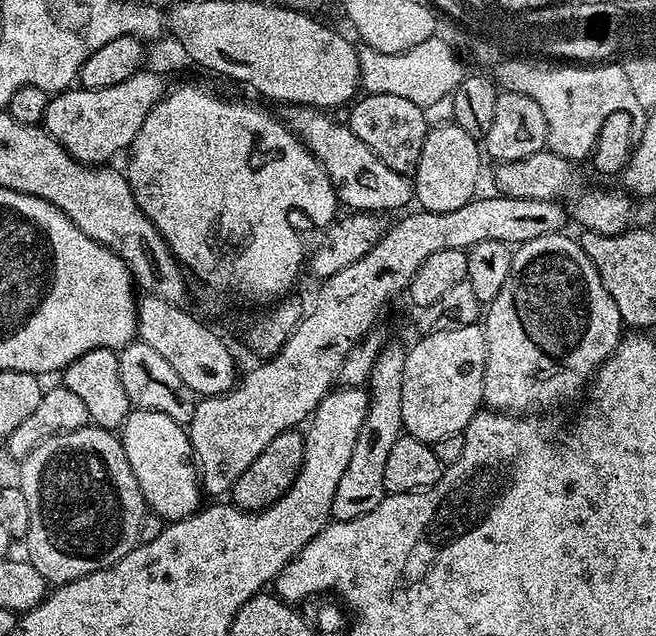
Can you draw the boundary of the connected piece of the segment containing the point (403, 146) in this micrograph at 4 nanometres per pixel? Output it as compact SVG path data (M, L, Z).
M367 93L351 105L350 111L346 123L352 132L358 134L358 138L362 138L362 142L366 142L390 170L411 177L418 166L418 158L422 158L422 142L426 142L430 127L423 107L395 94Z

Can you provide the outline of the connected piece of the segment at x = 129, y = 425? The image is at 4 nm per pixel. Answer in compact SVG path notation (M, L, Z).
M136 408L129 412L128 417L126 418L126 422L122 429L122 439L124 442L124 449L126 450L126 458L130 462L130 470L134 470L134 478L138 478L138 486L144 495L144 503L151 511L153 508L158 515L165 516L165 521L171 522L174 520L185 520L201 507L202 501L200 501L200 496L202 497L202 481L198 475L198 465L192 455L192 443L188 437L188 430L185 425L174 422L174 418L166 418L166 414L158 414L157 412L146 410L145 408Z

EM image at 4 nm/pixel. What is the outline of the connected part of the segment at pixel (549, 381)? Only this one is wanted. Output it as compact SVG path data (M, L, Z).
M563 231L530 238L512 253L510 274L494 298L486 306L482 327L486 338L486 374L484 404L489 409L509 414L532 414L536 408L556 408L585 391L586 385L610 358L622 339L622 321L610 290L602 286L602 278L586 258L579 239L564 236Z

